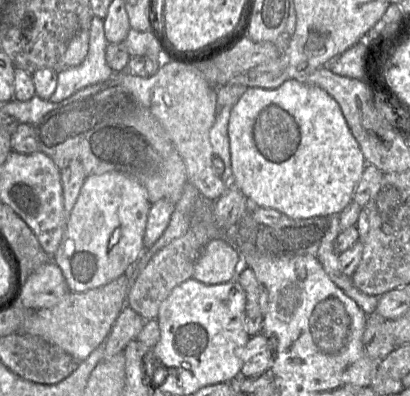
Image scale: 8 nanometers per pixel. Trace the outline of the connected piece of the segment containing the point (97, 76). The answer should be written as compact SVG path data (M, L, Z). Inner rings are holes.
M94 16L85 60L76 67L58 71L57 86L49 101L61 102L82 88L112 79L116 73L106 61L105 53L108 44L104 32L104 20Z

